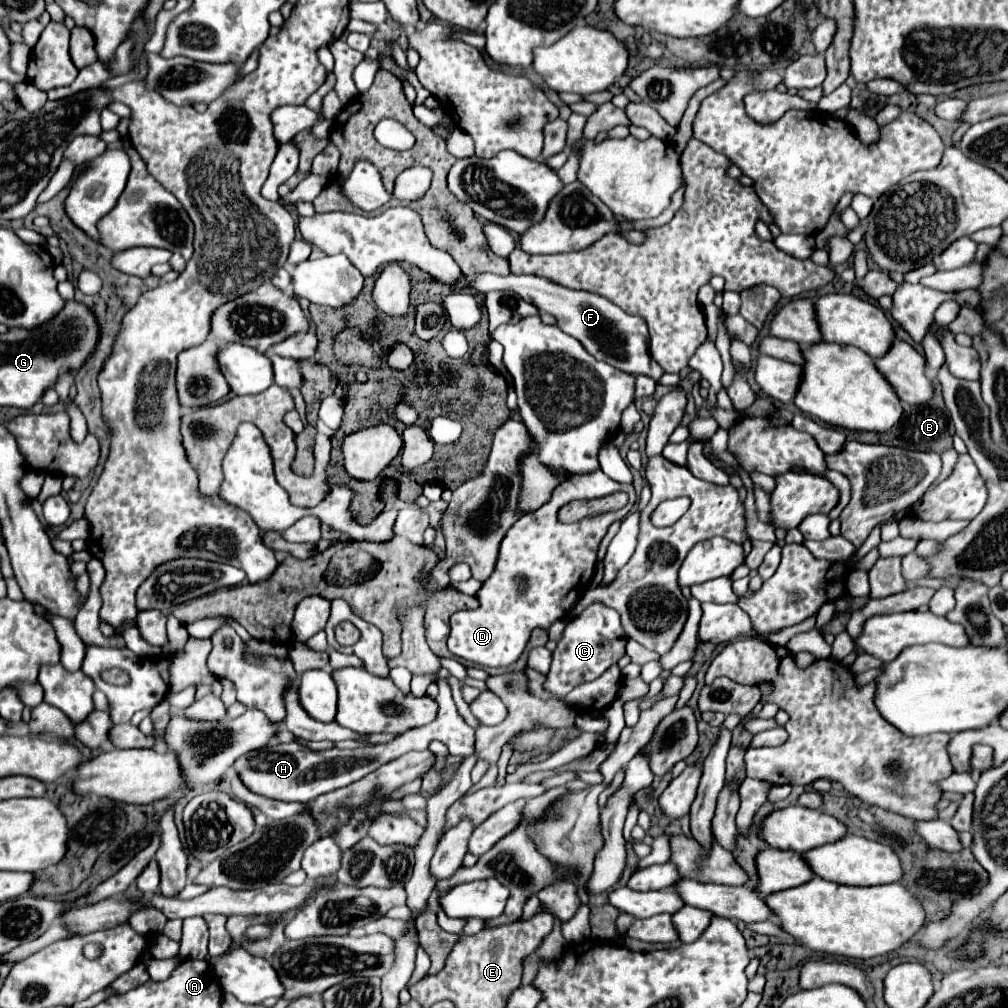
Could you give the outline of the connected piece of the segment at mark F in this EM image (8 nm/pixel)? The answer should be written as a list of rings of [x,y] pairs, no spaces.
[[[479,273],[475,279],[467,279],[467,275],[459,275],[455,283],[451,283],[453,289],[469,289],[475,293],[491,293],[491,291],[515,291],[525,299],[527,303],[533,303],[541,311],[551,313],[557,319],[557,325],[567,335],[581,341],[581,345],[599,361],[605,361],[613,367],[619,367],[625,373],[631,375],[649,375],[651,379],[659,379],[663,375],[663,369],[651,359],[649,355],[649,333],[647,325],[641,317],[625,313],[621,307],[613,305],[601,295],[591,295],[585,291],[571,291],[565,289],[553,281],[547,281],[543,277],[535,275],[491,275],[491,273]]]

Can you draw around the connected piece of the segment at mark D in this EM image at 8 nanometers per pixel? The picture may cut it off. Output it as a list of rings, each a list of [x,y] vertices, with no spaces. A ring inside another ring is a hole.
[[[601,469],[599,471],[591,471],[591,475],[571,475],[569,479],[565,479],[559,487],[555,487],[551,499],[539,507],[539,511],[531,511],[527,515],[523,515],[505,535],[505,539],[501,541],[501,549],[499,549],[499,561],[497,567],[493,571],[493,575],[483,583],[483,587],[477,593],[479,599],[479,609],[473,611],[457,611],[455,615],[451,615],[451,633],[449,633],[449,641],[447,647],[453,655],[479,663],[483,667],[509,667],[513,665],[521,653],[527,647],[527,641],[531,637],[531,631],[535,627],[543,627],[547,629],[553,621],[563,619],[567,615],[567,611],[575,605],[575,601],[581,597],[581,591],[577,589],[579,583],[583,581],[583,591],[589,587],[591,579],[593,579],[593,571],[595,571],[595,561],[597,561],[597,547],[601,543],[601,537],[613,521],[621,521],[623,517],[629,515],[629,511],[635,505],[635,489],[629,483],[619,483],[613,481],[611,477],[607,477]],[[615,491],[627,491],[629,493],[629,503],[619,509],[619,511],[609,511],[603,515],[595,515],[595,517],[585,517],[577,523],[561,523],[557,513],[559,509],[573,501],[573,499],[593,499],[593,497],[603,497]],[[517,577],[527,577],[527,589],[525,593],[517,591]]]

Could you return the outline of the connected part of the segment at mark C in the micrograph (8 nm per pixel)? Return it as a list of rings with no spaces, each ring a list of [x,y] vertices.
[[[593,603],[581,615],[573,617],[565,625],[563,637],[559,639],[557,649],[553,651],[553,663],[551,671],[547,673],[545,689],[555,693],[557,697],[563,697],[579,683],[597,679],[603,671],[607,671],[625,655],[625,645],[627,645],[627,635],[621,627],[619,613],[611,607],[605,607],[603,603]]]

